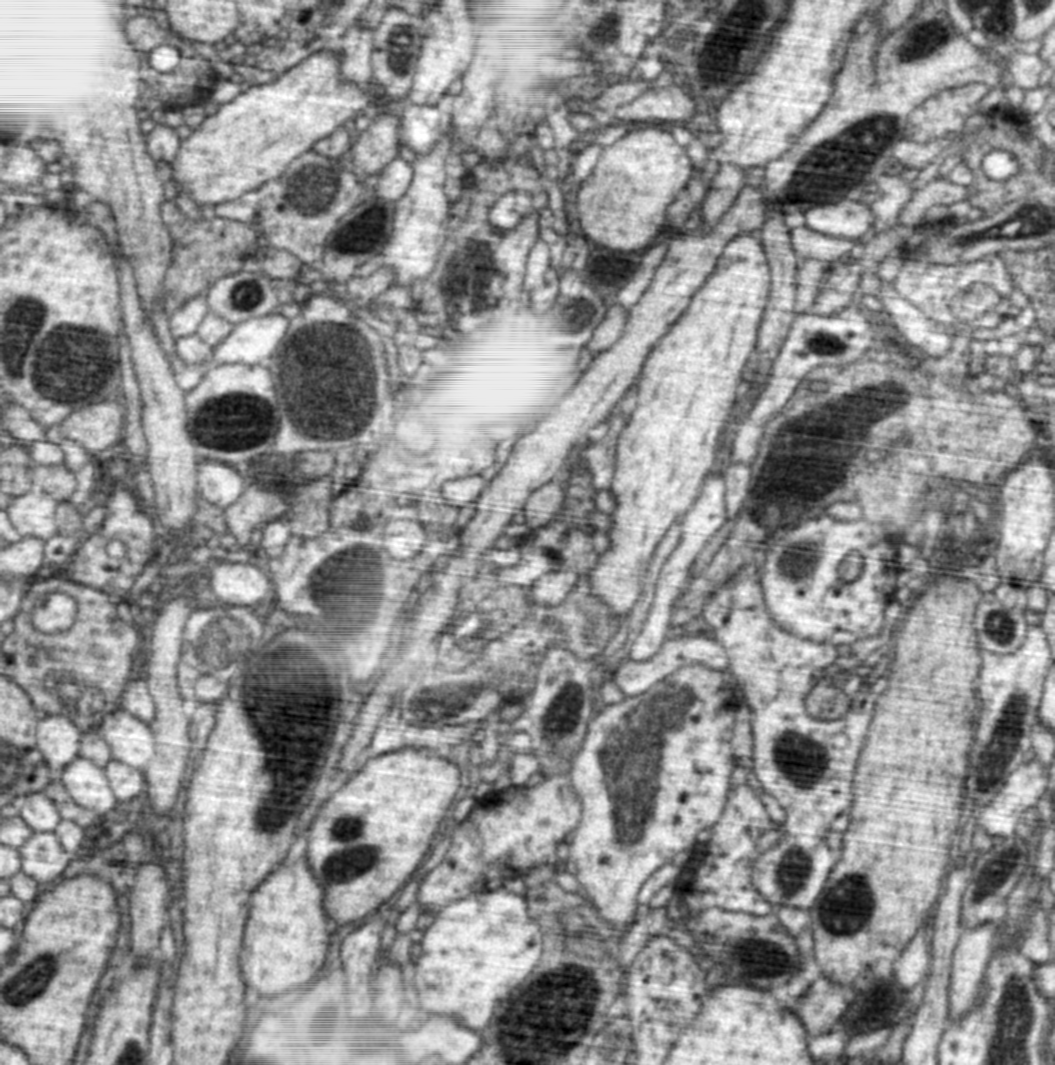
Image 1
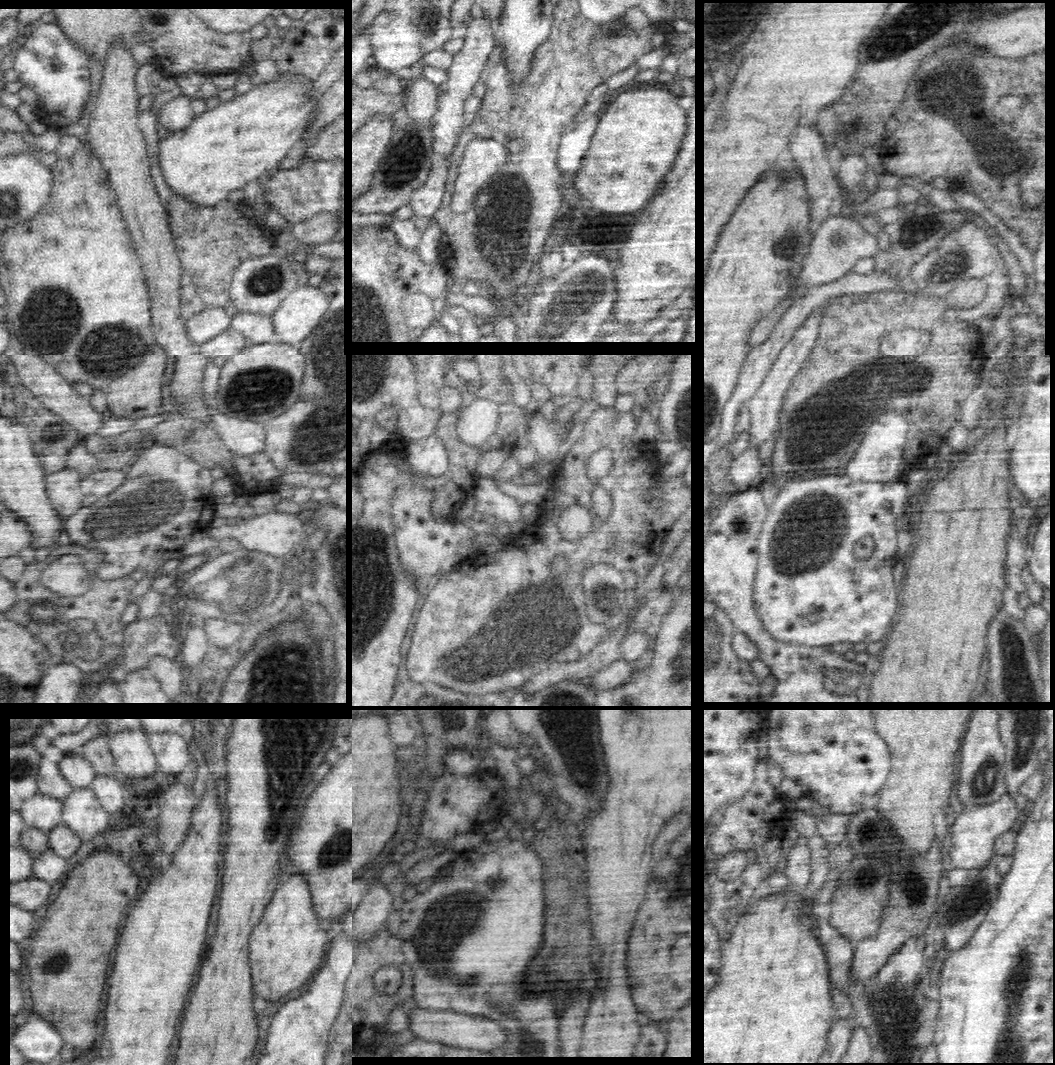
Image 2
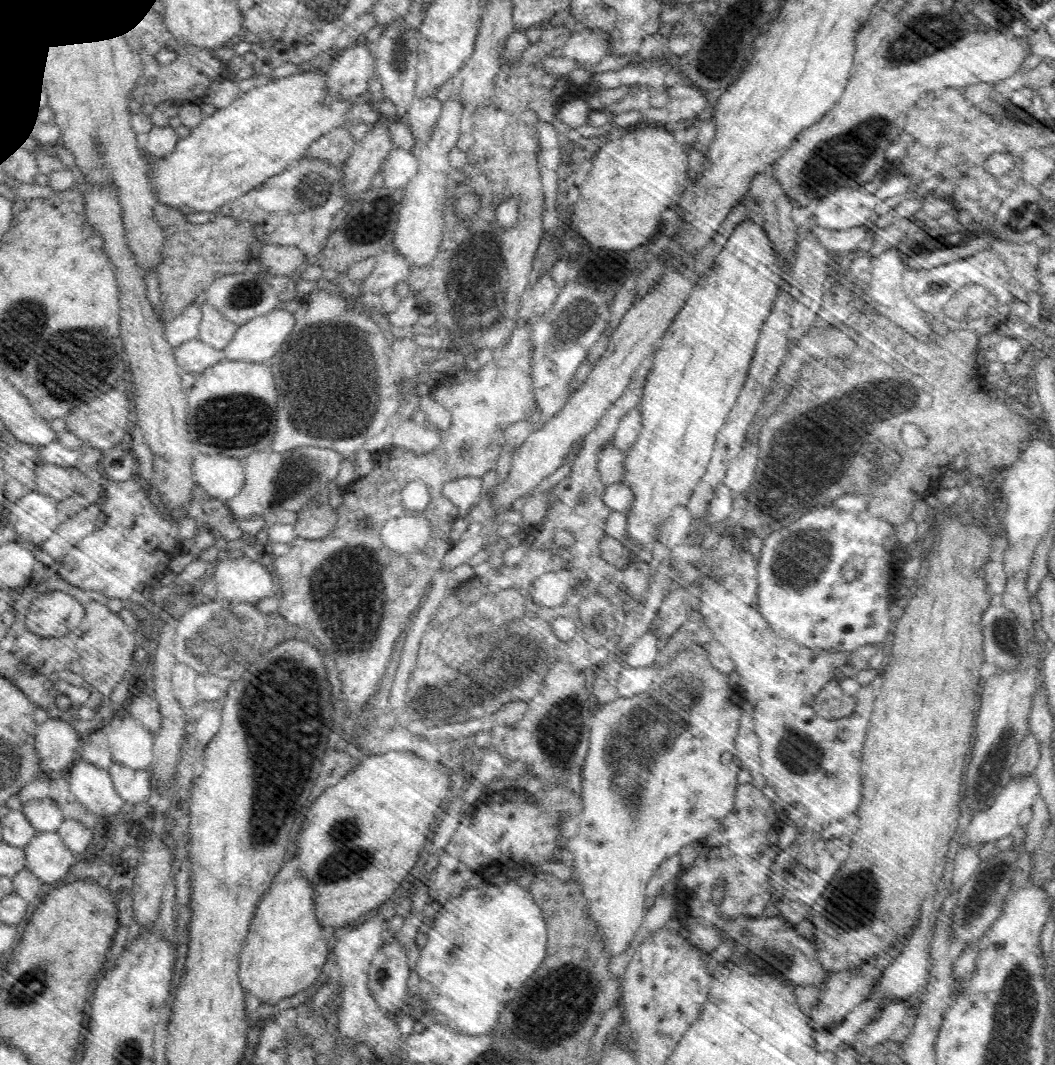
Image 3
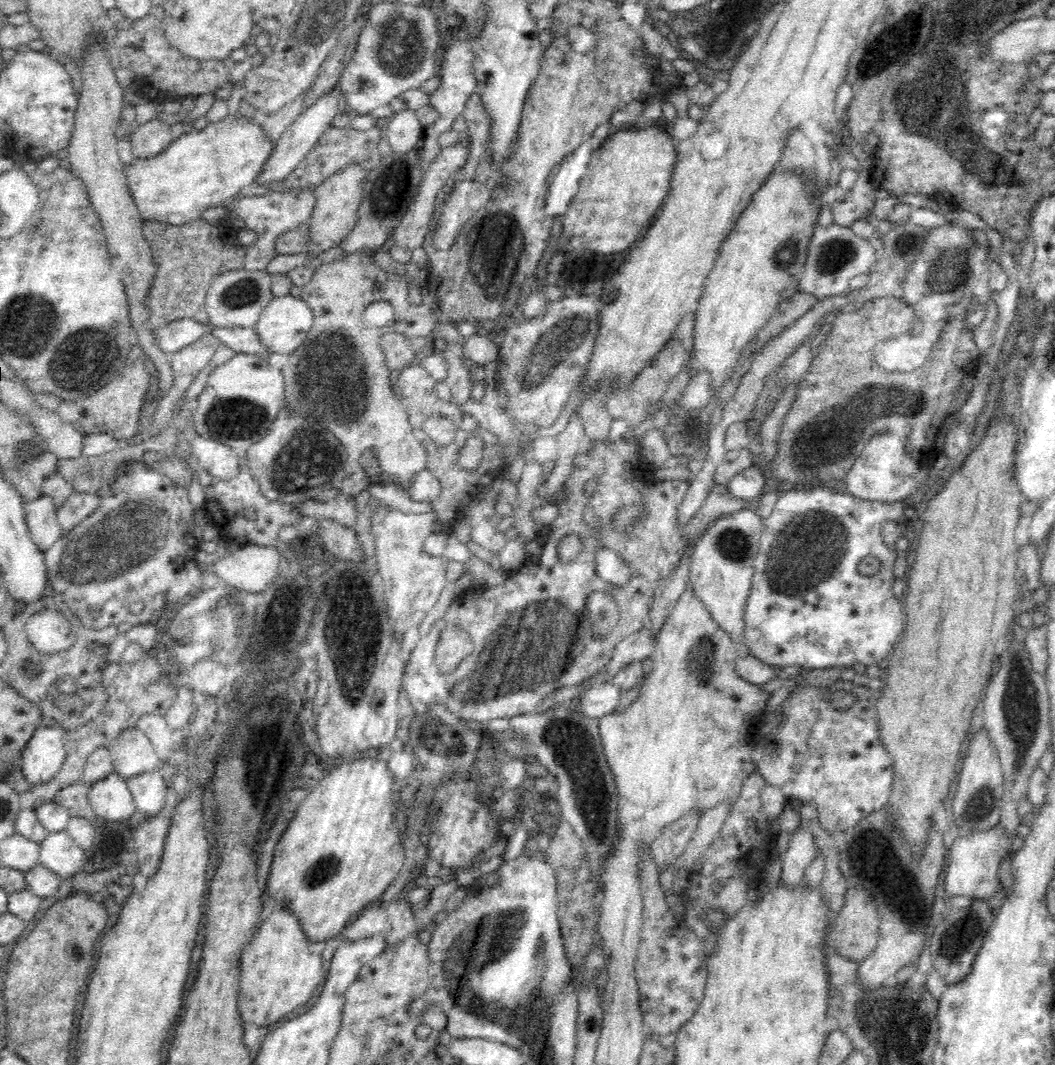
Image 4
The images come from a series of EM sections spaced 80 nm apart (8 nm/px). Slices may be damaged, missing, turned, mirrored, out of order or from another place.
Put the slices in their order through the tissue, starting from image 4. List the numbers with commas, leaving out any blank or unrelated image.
4, 2, 3, 1

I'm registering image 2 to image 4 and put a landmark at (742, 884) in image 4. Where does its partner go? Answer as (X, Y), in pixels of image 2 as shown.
(752, 865)

